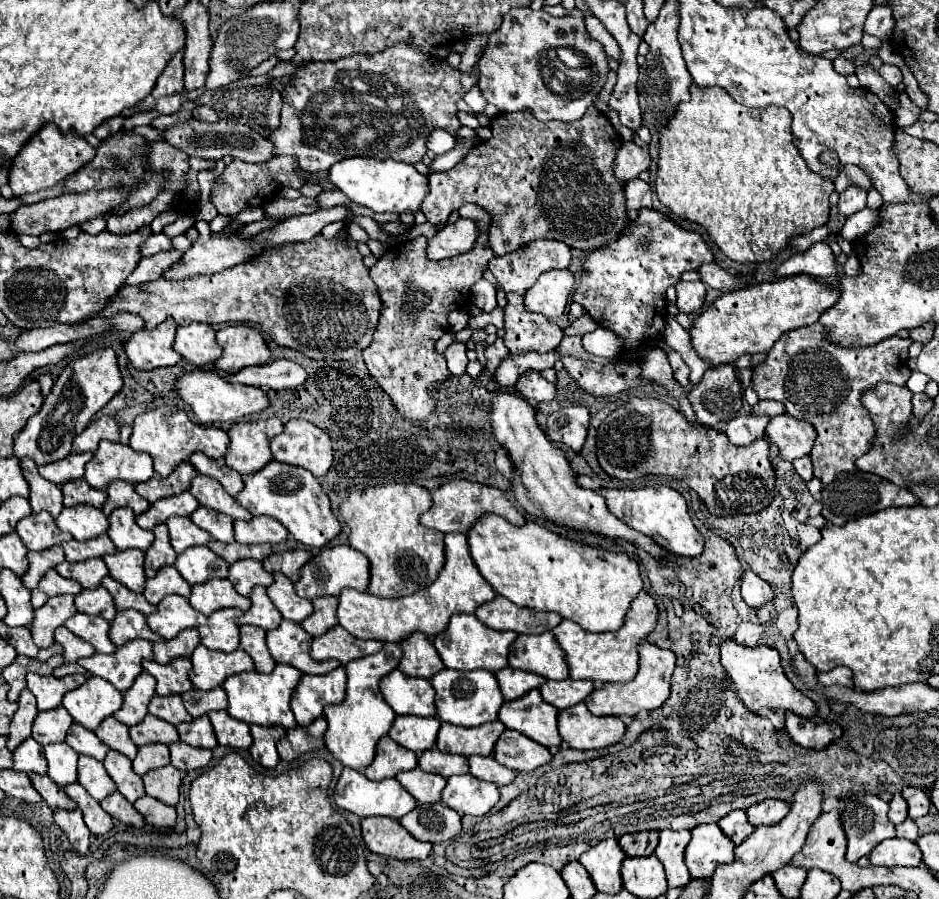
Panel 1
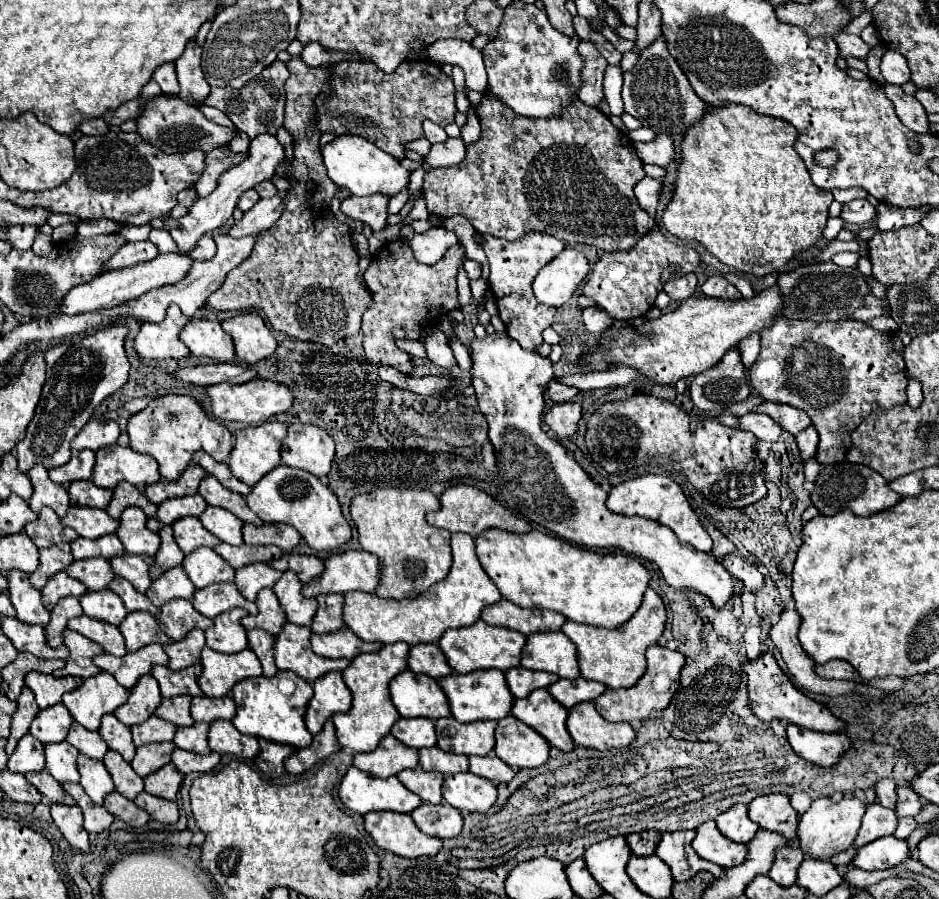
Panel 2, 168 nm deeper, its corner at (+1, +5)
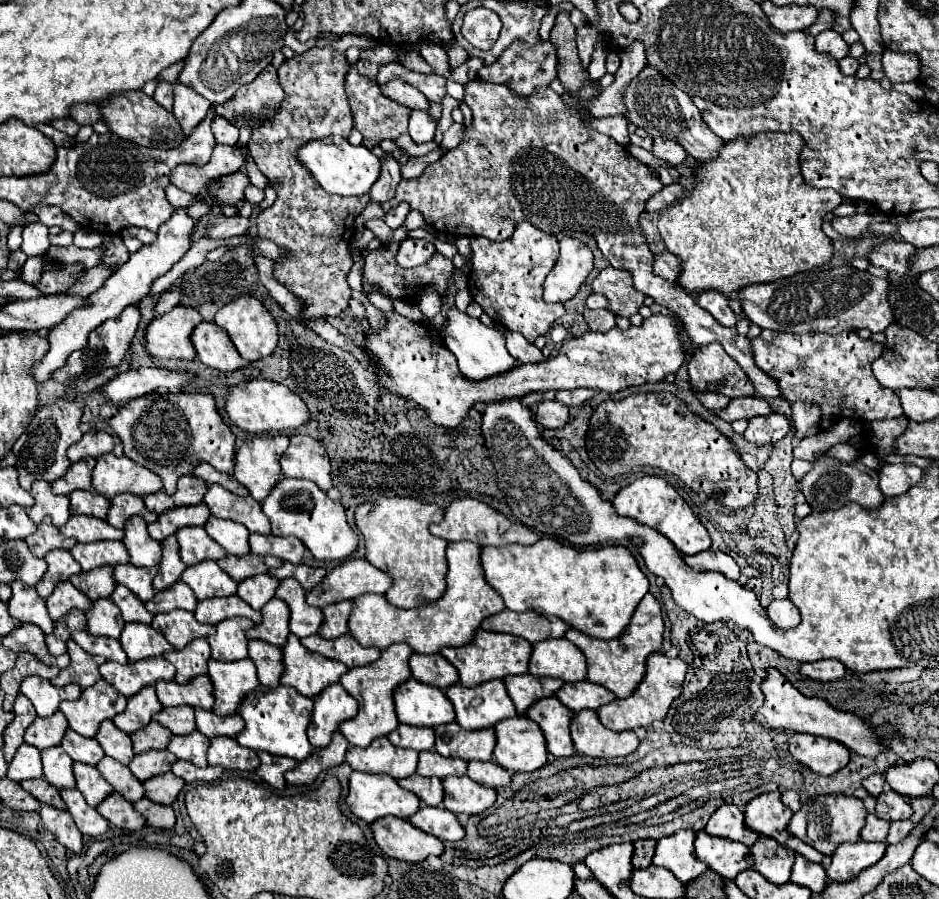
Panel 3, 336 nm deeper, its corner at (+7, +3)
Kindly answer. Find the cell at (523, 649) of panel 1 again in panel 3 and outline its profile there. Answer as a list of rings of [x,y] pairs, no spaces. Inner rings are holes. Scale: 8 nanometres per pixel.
[[[544,639],[534,643],[528,673],[534,677],[560,677],[576,683],[586,679],[586,659],[568,639]]]

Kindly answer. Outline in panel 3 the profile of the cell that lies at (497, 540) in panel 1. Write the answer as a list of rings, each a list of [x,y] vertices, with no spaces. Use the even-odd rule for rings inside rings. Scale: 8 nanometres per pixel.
[[[542,537],[534,545],[482,547],[480,561],[488,585],[504,599],[508,609],[556,615],[562,617],[570,627],[598,639],[618,637],[630,623],[630,617],[640,599],[648,593],[648,577],[640,571],[634,555],[622,545],[576,549],[570,545],[562,545],[550,537]]]

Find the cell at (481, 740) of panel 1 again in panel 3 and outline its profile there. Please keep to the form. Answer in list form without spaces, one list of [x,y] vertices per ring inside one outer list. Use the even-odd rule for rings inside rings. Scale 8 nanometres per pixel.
[[[456,723],[436,725],[436,751],[444,757],[458,757],[464,761],[490,761],[492,749],[496,745],[494,729],[478,729],[466,731]]]

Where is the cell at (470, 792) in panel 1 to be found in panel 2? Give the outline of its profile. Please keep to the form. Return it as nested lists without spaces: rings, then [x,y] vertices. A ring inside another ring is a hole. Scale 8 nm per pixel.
[[[470,771],[448,775],[442,785],[442,795],[452,807],[478,813],[486,813],[498,797],[496,787],[492,783]]]

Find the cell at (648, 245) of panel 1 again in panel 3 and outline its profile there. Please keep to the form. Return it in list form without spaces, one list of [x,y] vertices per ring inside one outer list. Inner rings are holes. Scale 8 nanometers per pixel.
[[[606,267],[592,281],[592,291],[608,299],[608,311],[620,317],[632,317],[644,305],[644,295],[634,287],[632,275],[622,269]]]

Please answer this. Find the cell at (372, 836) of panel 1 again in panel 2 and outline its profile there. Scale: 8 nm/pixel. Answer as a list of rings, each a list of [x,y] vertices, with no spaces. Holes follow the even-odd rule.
[[[372,811],[364,815],[366,831],[380,849],[400,857],[436,855],[442,849],[442,839],[422,833],[410,815],[396,811]]]

